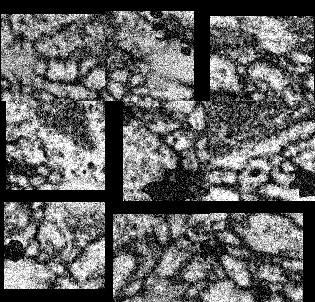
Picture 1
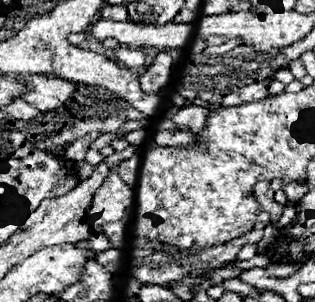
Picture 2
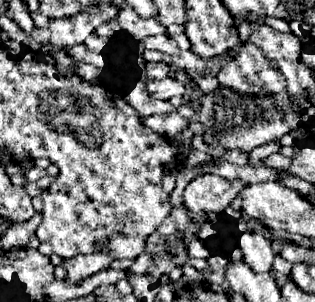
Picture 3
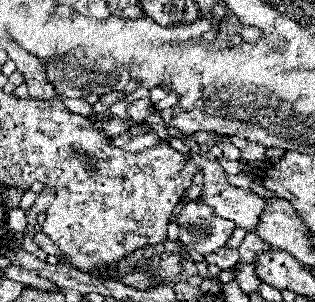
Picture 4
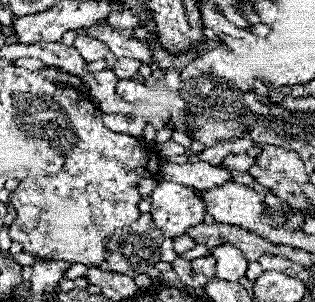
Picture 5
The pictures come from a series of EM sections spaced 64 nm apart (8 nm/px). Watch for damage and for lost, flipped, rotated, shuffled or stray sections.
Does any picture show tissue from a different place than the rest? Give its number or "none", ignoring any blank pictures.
none

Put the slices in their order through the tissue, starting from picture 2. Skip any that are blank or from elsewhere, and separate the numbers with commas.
2, 4, 5, 3, 1

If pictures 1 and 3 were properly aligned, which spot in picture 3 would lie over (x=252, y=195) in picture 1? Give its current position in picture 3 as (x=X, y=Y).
(x=259, y=182)

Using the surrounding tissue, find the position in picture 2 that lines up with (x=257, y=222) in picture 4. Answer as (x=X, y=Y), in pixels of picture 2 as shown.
(x=72, y=224)

